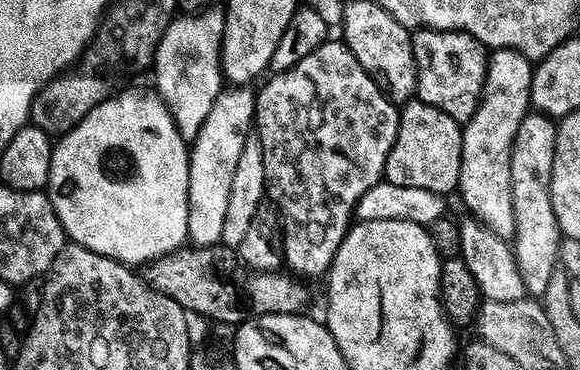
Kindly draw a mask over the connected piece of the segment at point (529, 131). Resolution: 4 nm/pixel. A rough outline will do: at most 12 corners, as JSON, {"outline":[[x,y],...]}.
{"outline":[[531,112],[512,148],[513,249],[531,296],[561,266],[551,195],[556,119]]}

